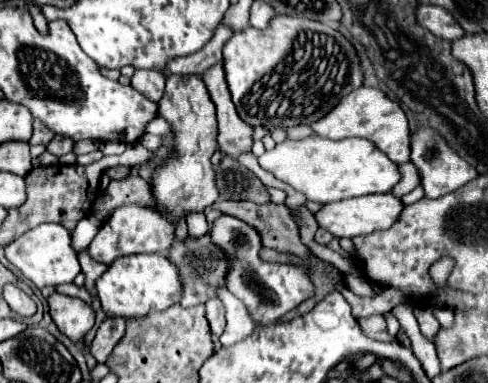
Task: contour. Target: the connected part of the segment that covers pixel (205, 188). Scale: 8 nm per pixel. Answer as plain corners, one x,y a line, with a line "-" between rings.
169,75
165,93
159,99
159,115
173,127
175,157
155,175
153,199
155,205
171,209
171,217
185,217
189,211
203,211
217,201
219,191
215,185
215,171
211,167
211,155
217,149
217,119
215,105
201,77
195,75

